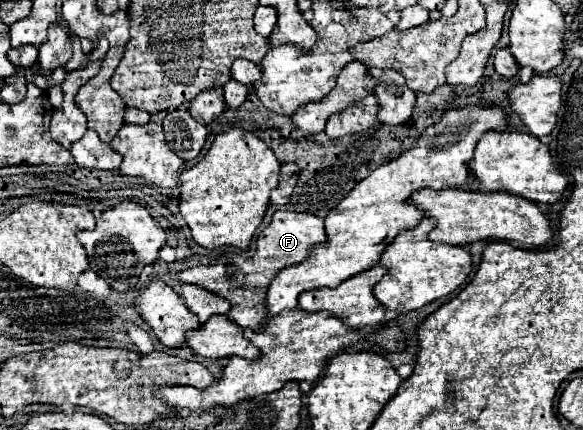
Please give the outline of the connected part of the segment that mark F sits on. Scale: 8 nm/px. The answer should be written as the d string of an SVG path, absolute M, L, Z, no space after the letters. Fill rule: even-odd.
M276 211L272 217L272 223L260 231L256 239L256 255L252 259L242 259L236 253L224 253L216 265L204 267L192 267L188 271L178 273L180 283L194 283L206 291L212 291L224 299L230 301L232 309L228 313L228 319L238 323L244 329L250 329L254 333L260 333L264 327L264 321L270 317L266 309L266 289L272 283L272 279L286 267L302 263L310 249L318 243L326 241L324 231L324 219L310 215L310 213L296 213L296 211Z

